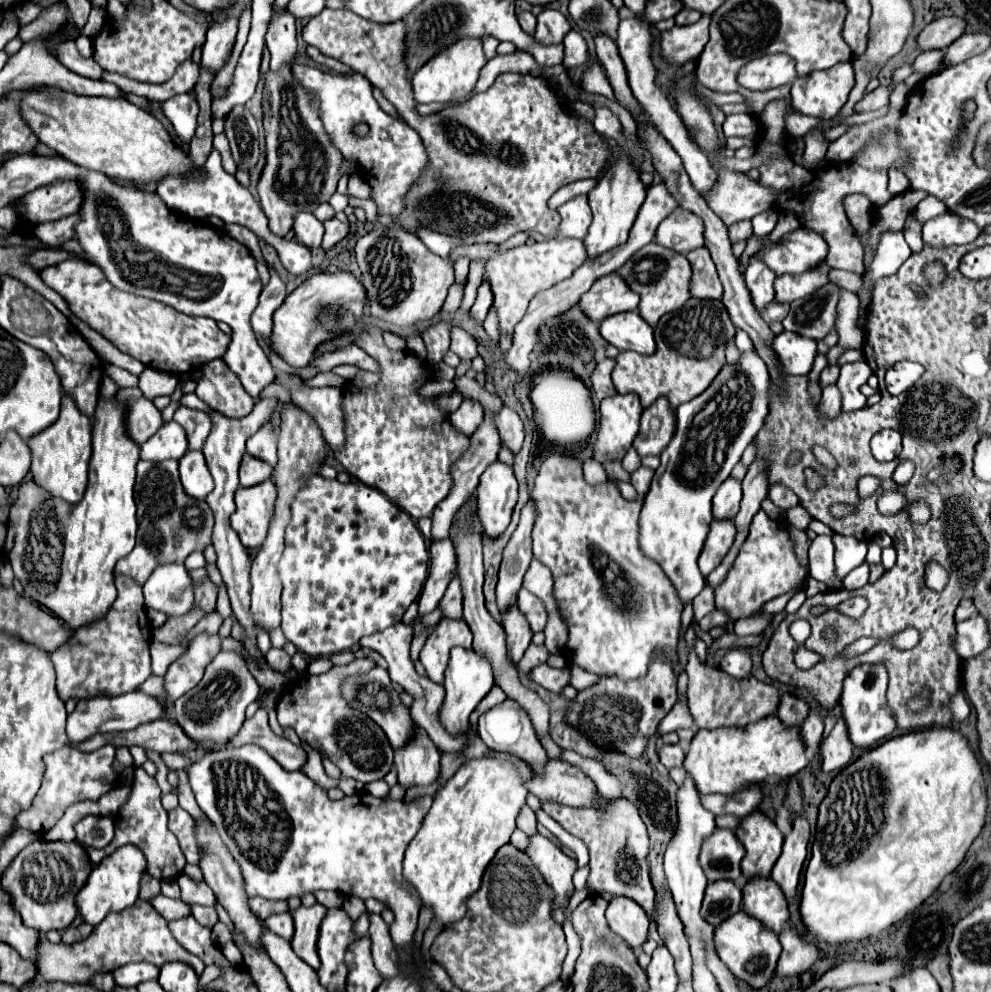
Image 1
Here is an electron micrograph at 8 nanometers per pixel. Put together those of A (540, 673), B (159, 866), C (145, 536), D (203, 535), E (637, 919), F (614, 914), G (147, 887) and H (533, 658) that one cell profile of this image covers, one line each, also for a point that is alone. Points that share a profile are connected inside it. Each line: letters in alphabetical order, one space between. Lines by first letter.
A
B
C D
E F
G
H

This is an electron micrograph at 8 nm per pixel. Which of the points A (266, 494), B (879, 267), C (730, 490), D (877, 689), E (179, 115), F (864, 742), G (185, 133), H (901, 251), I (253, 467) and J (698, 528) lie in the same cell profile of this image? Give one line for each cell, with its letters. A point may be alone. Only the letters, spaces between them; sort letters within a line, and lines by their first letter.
A
B H
C
D F
E G
I
J

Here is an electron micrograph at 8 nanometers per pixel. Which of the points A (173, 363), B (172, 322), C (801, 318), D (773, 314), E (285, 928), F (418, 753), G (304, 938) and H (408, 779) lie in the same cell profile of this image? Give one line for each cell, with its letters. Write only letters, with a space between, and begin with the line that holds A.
A B
C
D
E
F H
G

